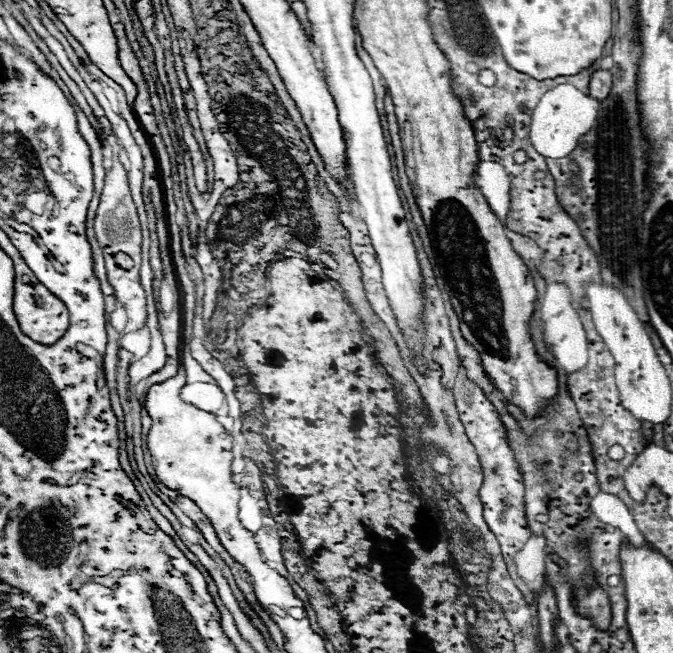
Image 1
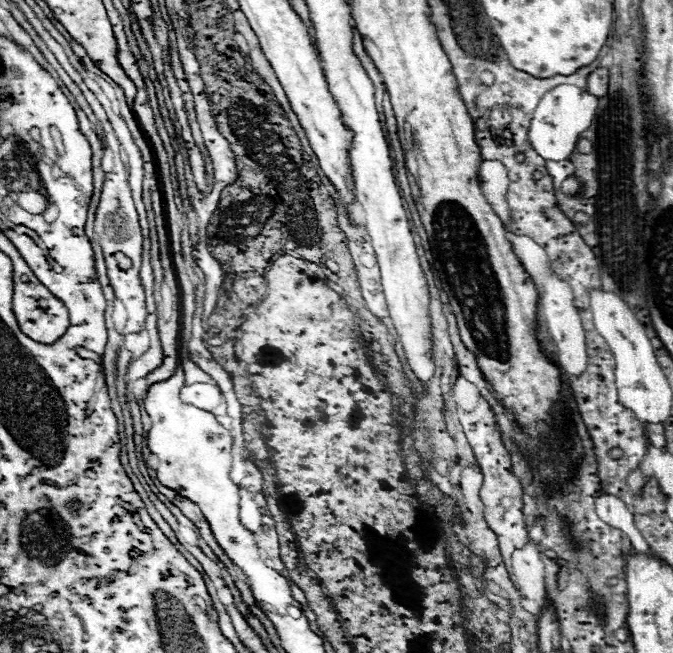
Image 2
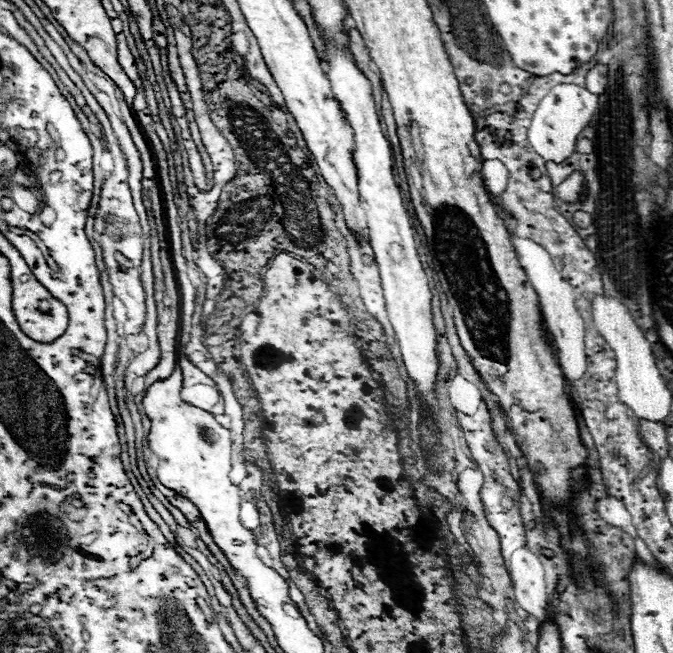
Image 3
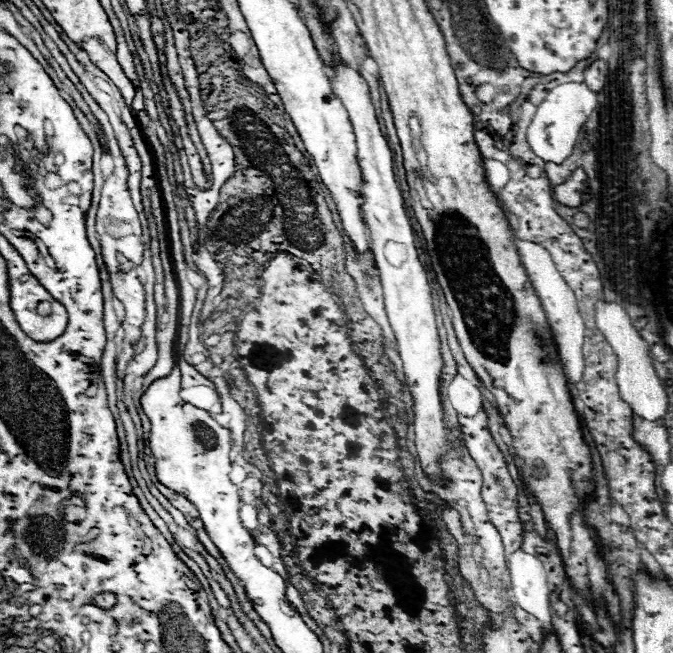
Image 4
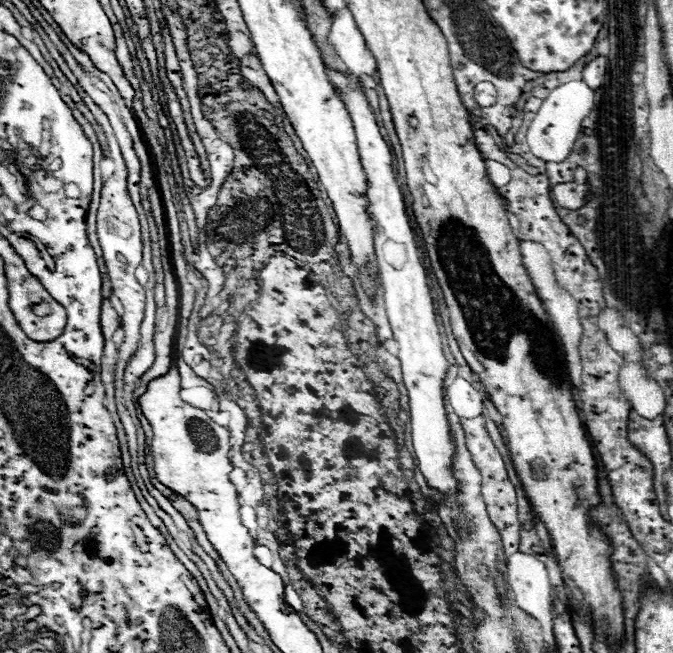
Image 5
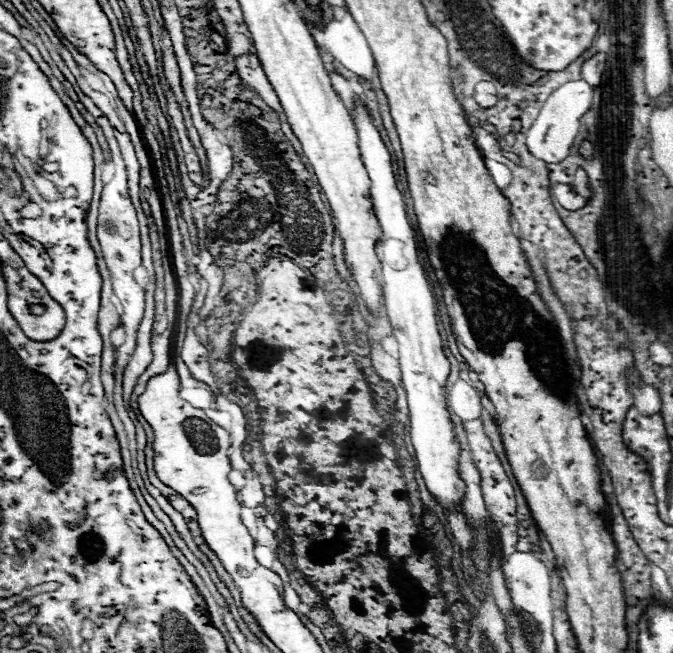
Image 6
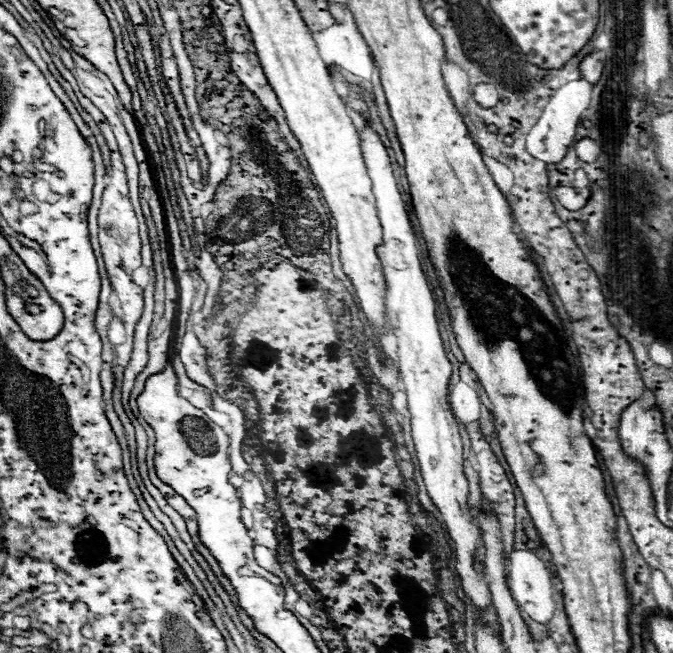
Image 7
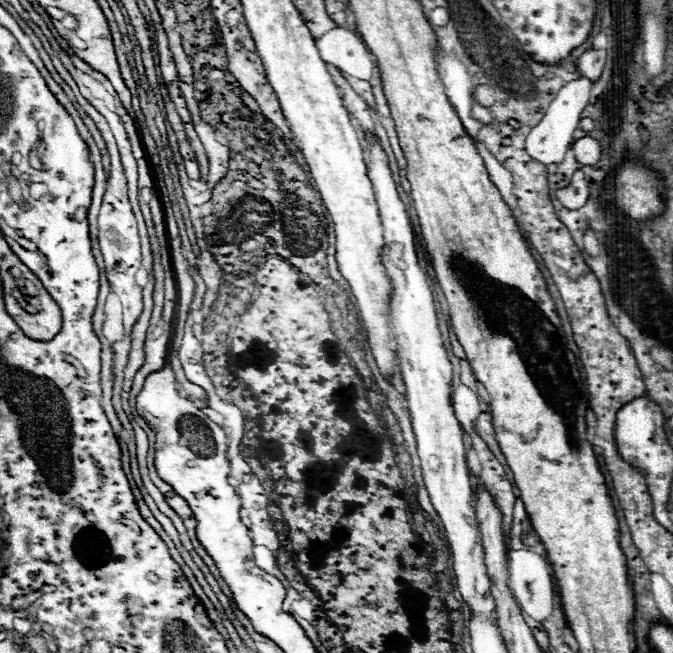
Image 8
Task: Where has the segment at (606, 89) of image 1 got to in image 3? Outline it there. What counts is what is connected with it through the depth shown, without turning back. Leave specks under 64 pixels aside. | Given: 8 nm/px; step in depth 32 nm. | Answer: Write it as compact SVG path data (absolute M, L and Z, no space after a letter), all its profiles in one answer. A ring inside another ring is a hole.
M598 64L598 66L594 66L594 68L586 74L586 88L588 88L592 94L600 96L600 92L606 90L606 84L608 84L608 66Z

